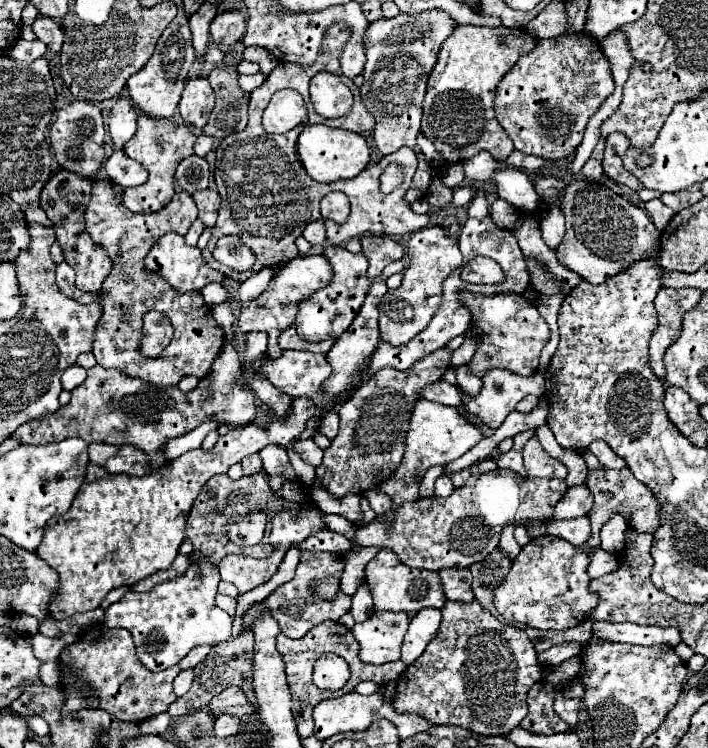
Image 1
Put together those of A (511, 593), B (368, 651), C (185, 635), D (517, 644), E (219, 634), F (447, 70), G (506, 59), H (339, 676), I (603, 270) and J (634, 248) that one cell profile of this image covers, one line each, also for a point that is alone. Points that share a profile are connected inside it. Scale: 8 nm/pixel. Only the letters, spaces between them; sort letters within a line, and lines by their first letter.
A
B
C E
D
F G
H
I J

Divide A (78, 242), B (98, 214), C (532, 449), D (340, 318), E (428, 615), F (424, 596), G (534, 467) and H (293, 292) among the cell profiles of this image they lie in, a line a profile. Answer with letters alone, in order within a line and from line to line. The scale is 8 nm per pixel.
A
B
C G
D
E
F
H

